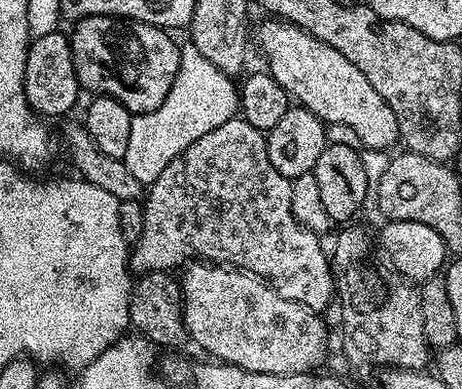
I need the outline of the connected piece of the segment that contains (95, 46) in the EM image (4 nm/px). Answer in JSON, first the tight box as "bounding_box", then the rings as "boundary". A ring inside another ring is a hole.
{"bounding_box":[69,16,181,115],"boundary":[[[107,16],[79,18],[74,26],[77,27],[71,30],[69,43],[73,49],[75,76],[82,91],[93,96],[119,100],[133,115],[155,112],[155,108],[159,108],[159,104],[167,100],[167,92],[171,92],[171,84],[179,72],[181,63],[181,46],[173,43],[173,38],[169,35],[172,33],[168,29],[146,22],[130,22],[123,18]]]}

